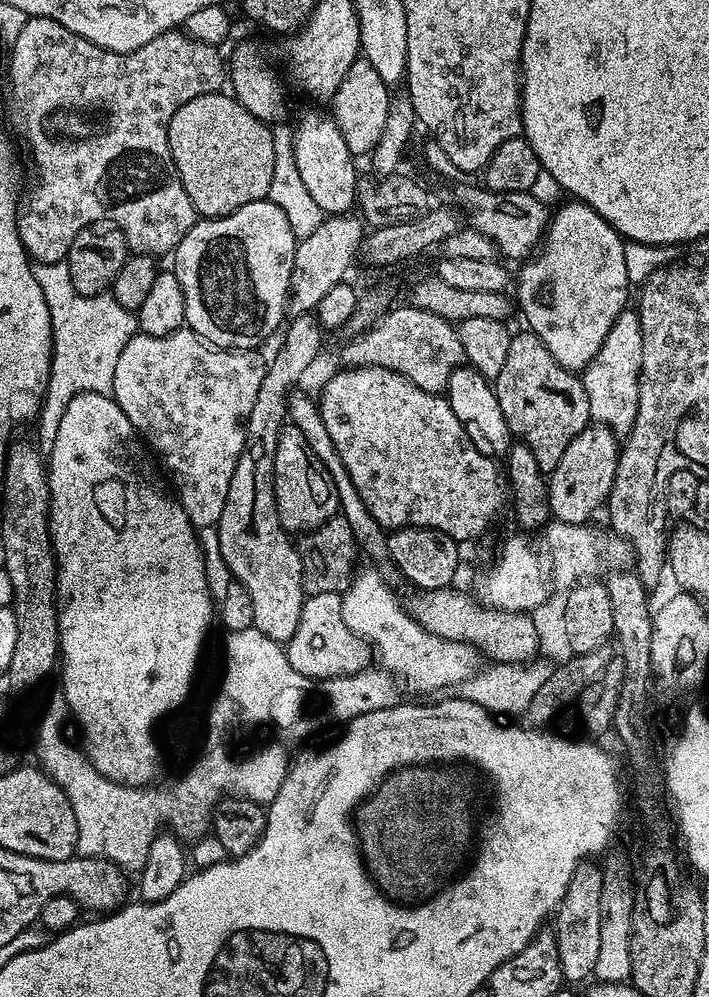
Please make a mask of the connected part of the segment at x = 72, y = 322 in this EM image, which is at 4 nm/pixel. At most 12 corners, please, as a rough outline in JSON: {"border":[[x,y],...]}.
{"border":[[67,263],[32,269],[52,319],[41,453],[75,396],[112,396],[137,313],[83,296]]}

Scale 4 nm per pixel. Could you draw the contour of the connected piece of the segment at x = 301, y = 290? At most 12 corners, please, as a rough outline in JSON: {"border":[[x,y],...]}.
{"border":[[332,214],[297,243],[291,315],[315,311],[359,253],[357,215]]}

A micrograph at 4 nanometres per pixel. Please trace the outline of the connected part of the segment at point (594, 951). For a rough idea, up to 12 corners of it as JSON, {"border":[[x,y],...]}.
{"border":[[576,865],[554,913],[564,980],[598,962],[604,872]]}

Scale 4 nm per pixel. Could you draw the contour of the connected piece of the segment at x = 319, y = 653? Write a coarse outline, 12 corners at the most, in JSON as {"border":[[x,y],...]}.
{"border":[[339,592],[308,596],[290,666],[309,681],[363,672],[368,641]]}

